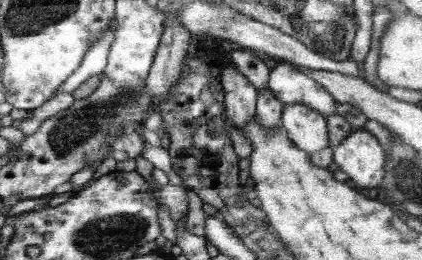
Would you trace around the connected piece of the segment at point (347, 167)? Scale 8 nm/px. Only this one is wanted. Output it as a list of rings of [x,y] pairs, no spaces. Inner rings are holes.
[[[353,128],[344,142],[331,147],[333,163],[361,190],[380,189],[387,154],[366,128]]]

